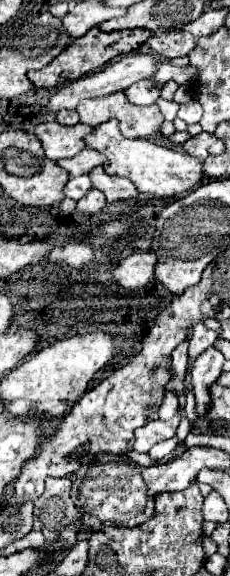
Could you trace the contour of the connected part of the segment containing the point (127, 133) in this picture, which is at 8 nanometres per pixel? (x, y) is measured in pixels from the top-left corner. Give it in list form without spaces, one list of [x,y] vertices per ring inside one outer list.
[[[124,93],[84,99],[76,107],[76,111],[80,115],[80,123],[98,127],[100,123],[116,119],[120,133],[124,137],[140,137],[140,139],[150,139],[158,135],[160,123],[164,121],[156,105],[150,107],[130,105]]]

